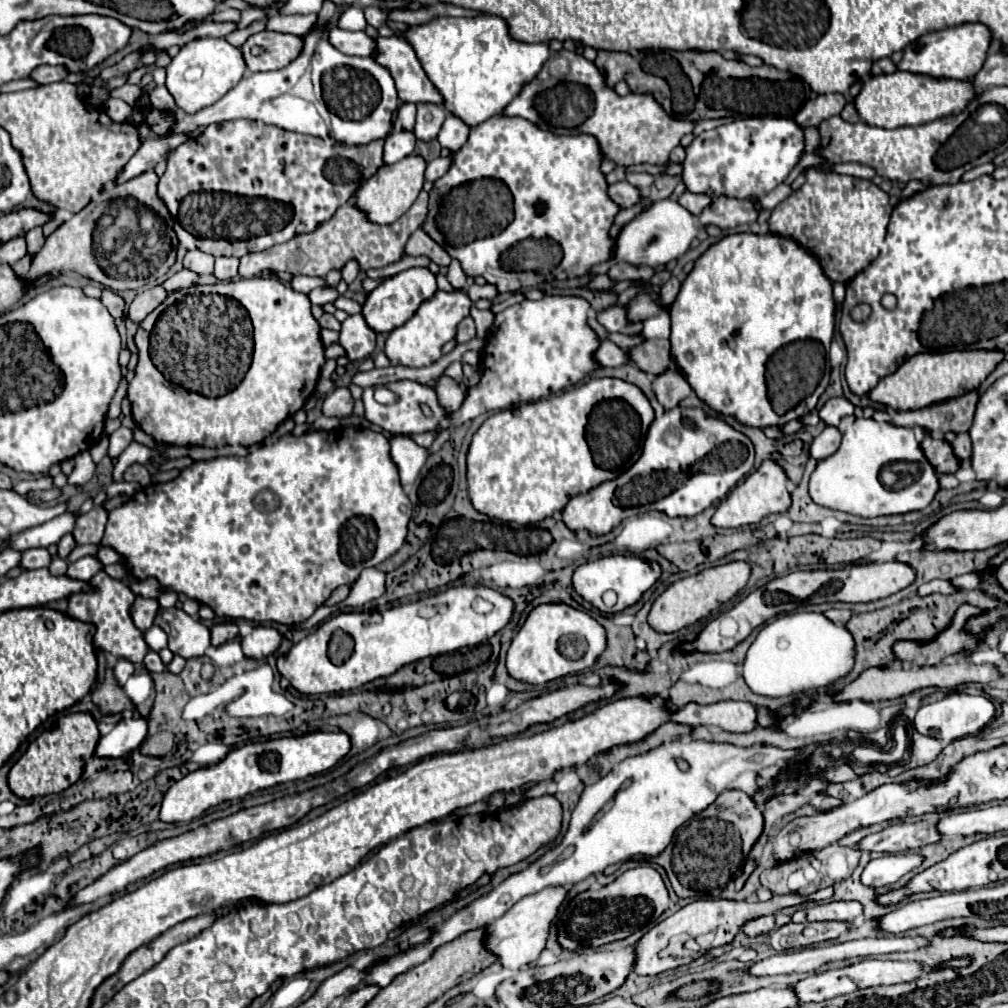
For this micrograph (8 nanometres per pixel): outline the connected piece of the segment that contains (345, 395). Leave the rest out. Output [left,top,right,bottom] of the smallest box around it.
[322,387,354,417]

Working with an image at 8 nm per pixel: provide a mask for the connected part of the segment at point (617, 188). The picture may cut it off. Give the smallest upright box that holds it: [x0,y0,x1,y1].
[608,181,640,209]

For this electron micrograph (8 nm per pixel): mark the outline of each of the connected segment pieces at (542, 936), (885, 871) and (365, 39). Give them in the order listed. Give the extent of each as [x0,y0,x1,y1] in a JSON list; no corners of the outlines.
[[486,885,568,969],[862,853,922,889],[330,27,376,57]]

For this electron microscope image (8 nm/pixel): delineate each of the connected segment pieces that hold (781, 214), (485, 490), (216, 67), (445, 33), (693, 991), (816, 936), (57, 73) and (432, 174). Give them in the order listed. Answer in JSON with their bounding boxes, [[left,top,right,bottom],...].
[[768,167,892,283],[468,379,654,526],[166,37,246,113],[402,15,548,125],[676,981,714,999],[768,921,848,951],[32,65,68,85],[426,151,454,181]]

